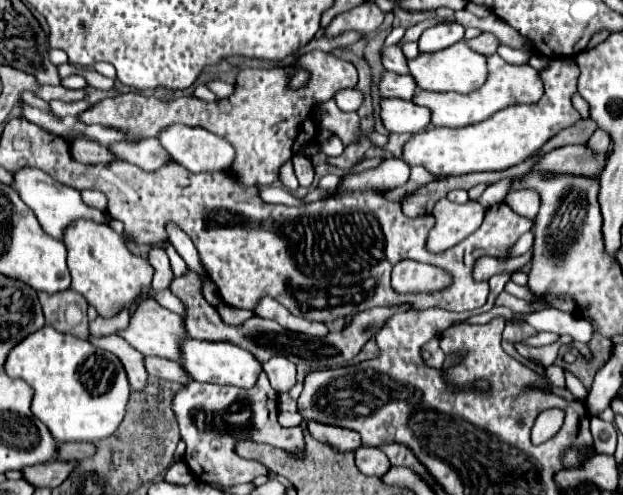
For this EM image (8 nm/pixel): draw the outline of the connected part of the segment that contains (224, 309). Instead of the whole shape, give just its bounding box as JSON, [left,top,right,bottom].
[217,303,253,327]

